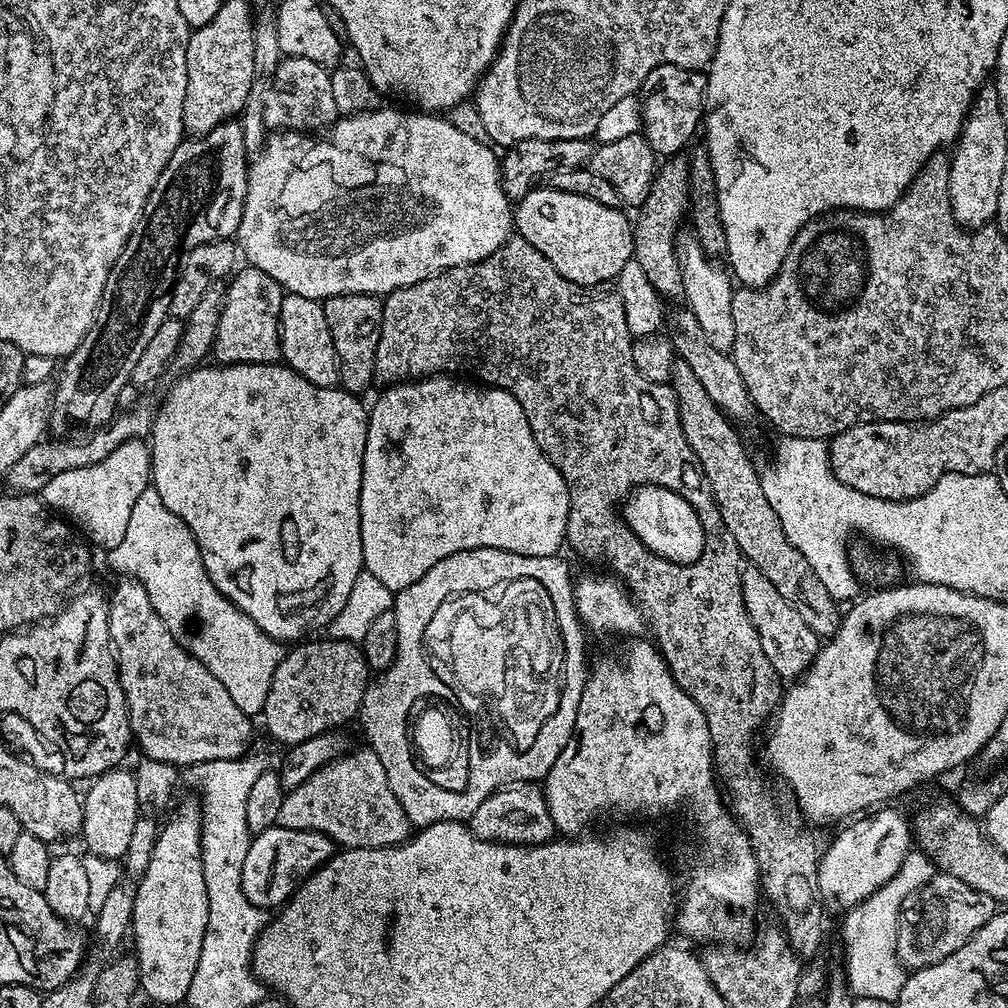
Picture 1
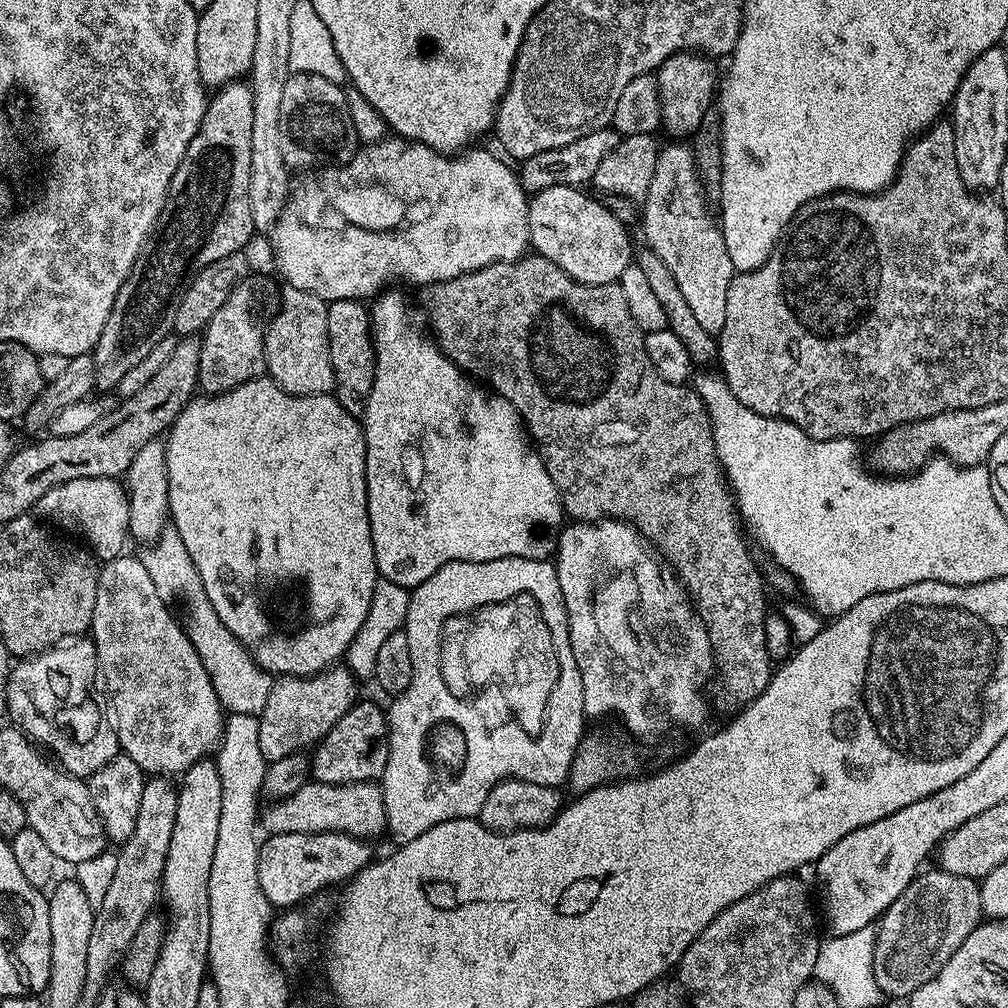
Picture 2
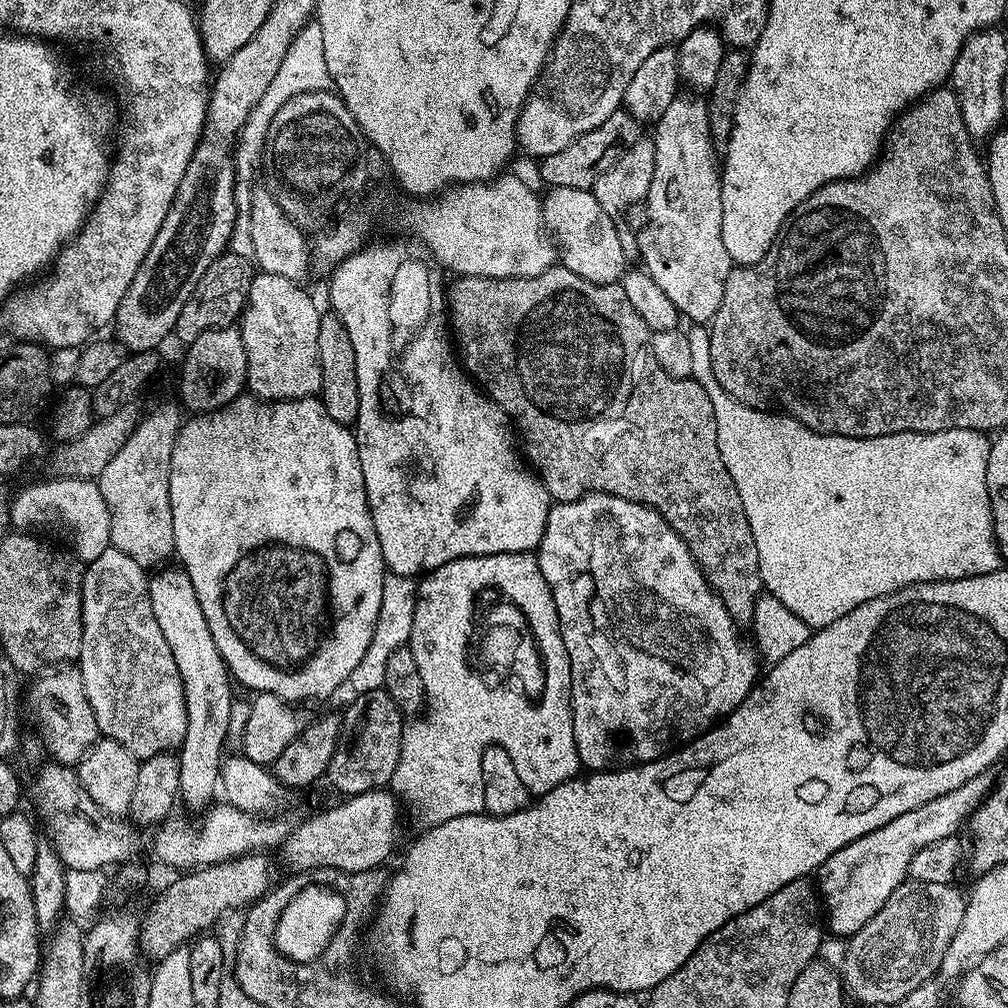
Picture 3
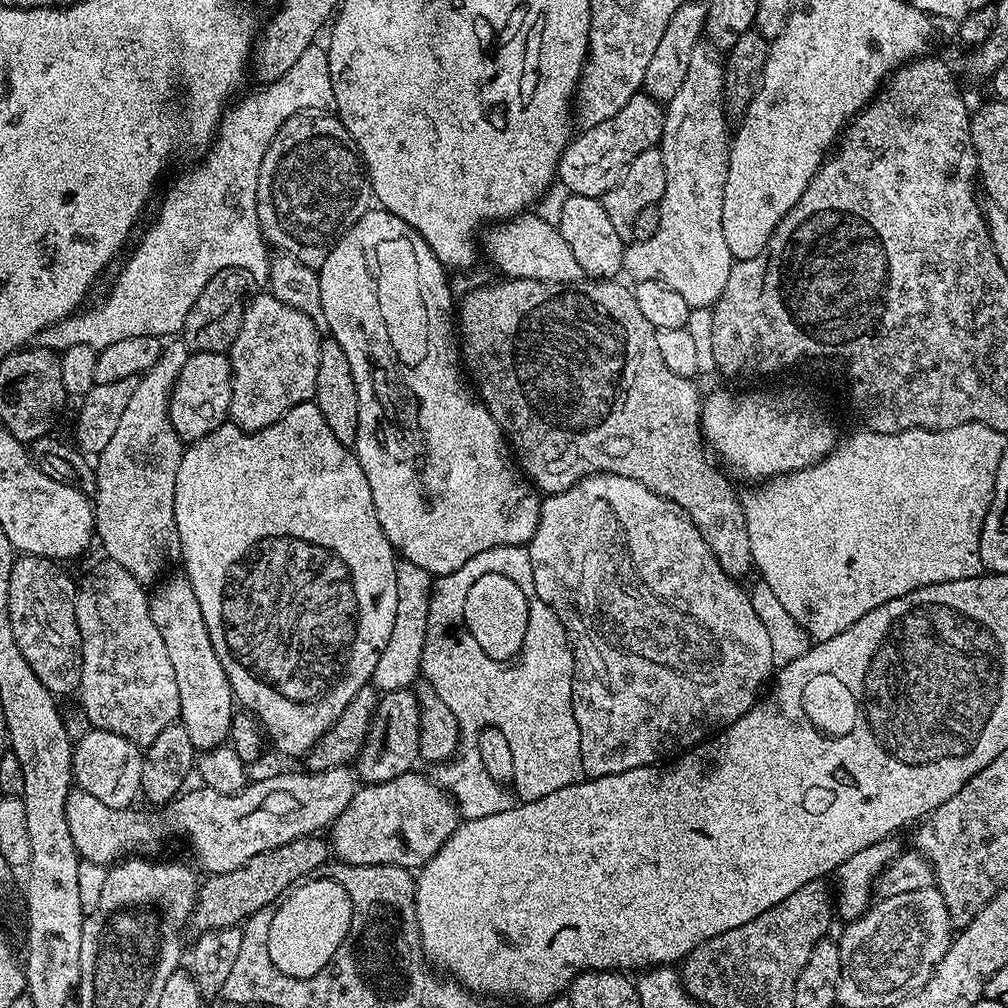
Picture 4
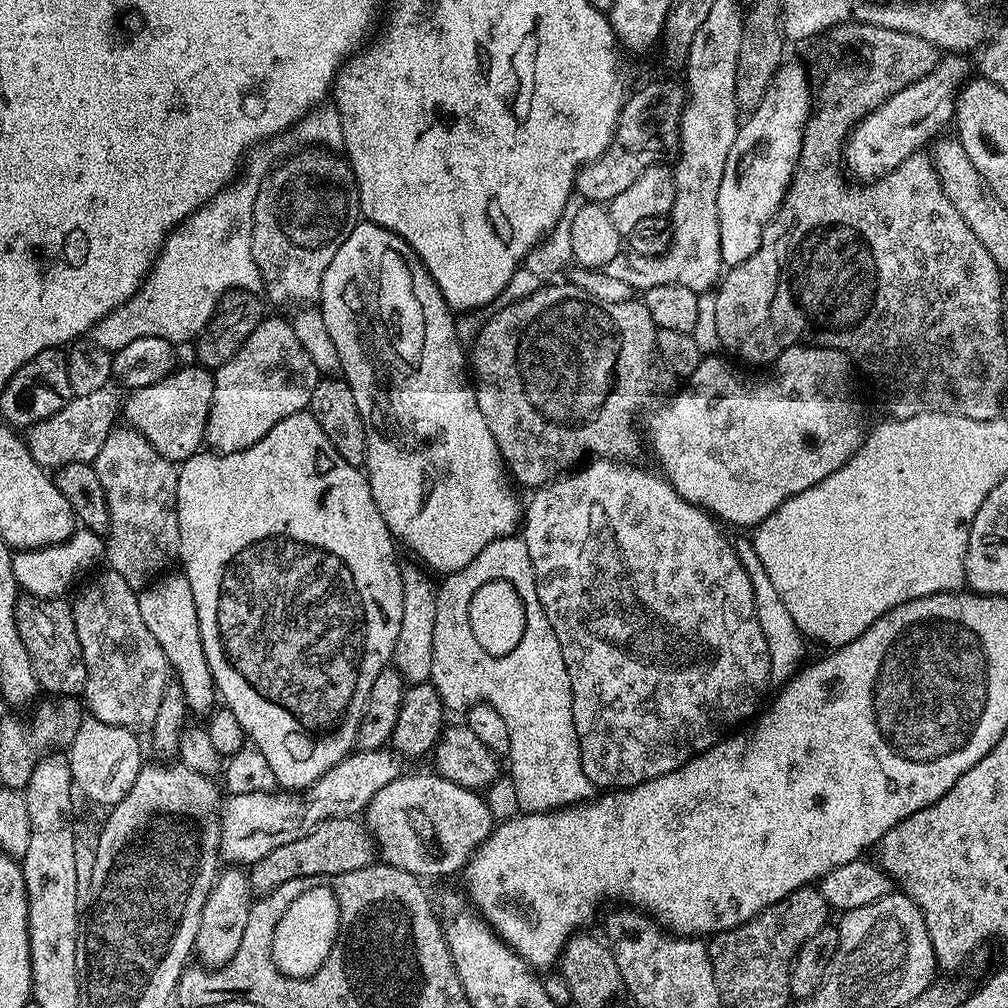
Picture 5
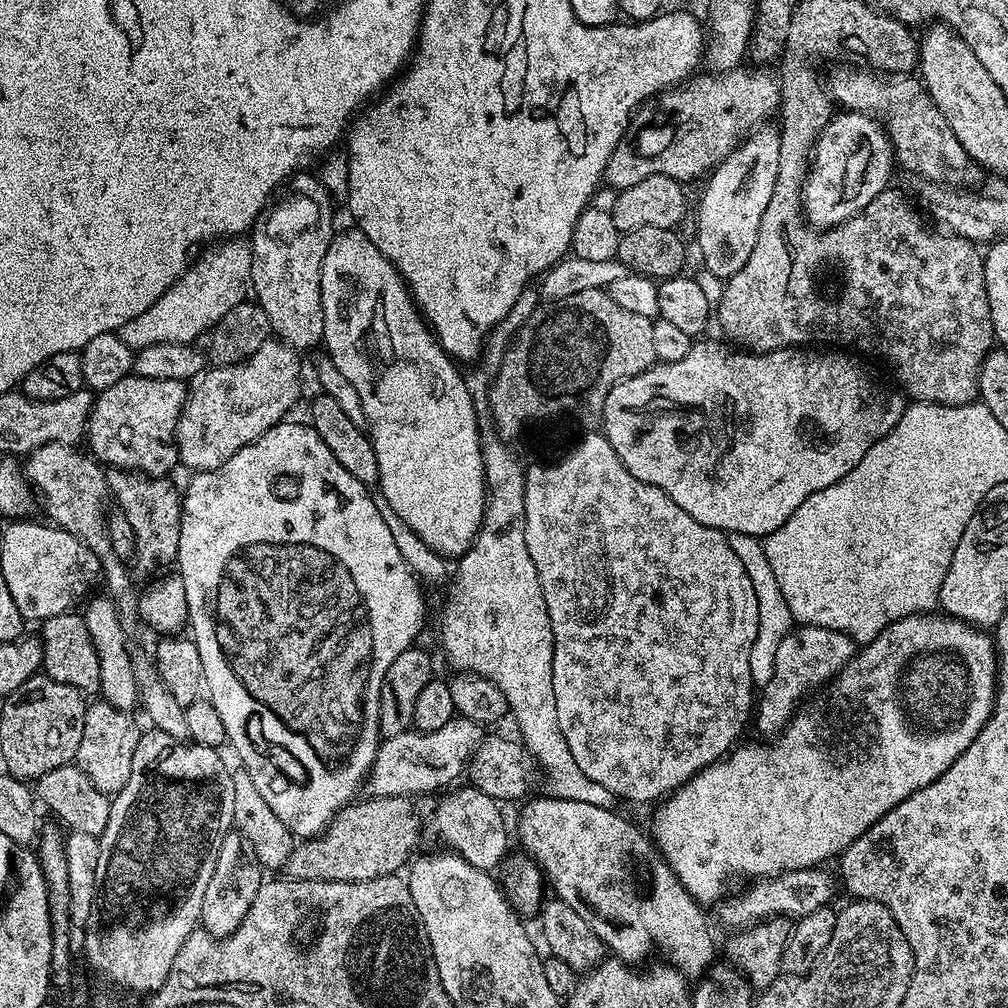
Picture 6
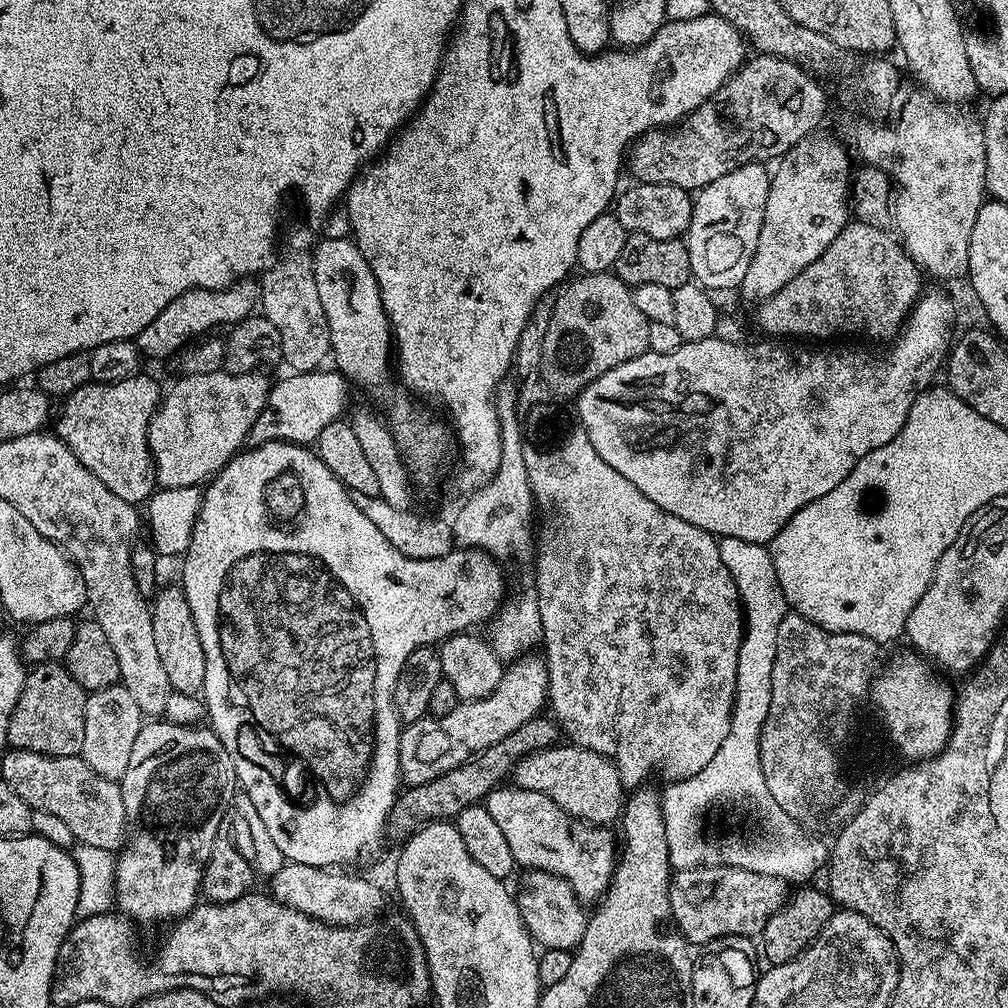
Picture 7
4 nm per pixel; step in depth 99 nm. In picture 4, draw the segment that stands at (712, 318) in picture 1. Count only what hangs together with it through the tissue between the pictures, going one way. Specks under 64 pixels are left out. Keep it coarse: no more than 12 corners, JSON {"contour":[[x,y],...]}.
{"contour":[[697,42],[667,101],[658,230],[624,250],[633,281],[712,308],[730,125],[722,56]]}

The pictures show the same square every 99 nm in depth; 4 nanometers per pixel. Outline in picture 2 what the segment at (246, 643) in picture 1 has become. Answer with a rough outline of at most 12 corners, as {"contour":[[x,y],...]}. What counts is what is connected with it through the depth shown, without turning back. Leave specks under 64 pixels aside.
{"contour":[[178,530],[142,559],[184,600],[188,637],[228,714],[259,717],[273,677],[226,630]]}

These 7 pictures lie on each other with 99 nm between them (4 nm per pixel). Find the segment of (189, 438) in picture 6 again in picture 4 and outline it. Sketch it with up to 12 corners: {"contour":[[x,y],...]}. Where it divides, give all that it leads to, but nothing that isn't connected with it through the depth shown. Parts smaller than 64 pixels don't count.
{"contour":[[271,294],[230,349],[231,423],[257,432],[316,395],[321,329]]}

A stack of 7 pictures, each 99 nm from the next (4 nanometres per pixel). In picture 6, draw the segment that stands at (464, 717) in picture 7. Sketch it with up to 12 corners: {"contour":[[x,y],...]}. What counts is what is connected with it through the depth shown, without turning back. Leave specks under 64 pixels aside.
{"contour":[[453,718],[442,730],[384,740],[372,796],[447,789],[482,739]]}

